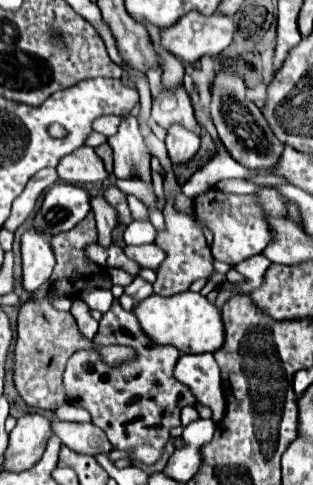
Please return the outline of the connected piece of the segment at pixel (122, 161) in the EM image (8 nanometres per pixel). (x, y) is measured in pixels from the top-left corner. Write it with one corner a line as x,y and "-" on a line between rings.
127,114
121,118
119,132
109,138
109,146
113,148
113,160
115,160
113,174
117,178
121,180
139,178
149,186
153,184
151,154
143,142
135,116

